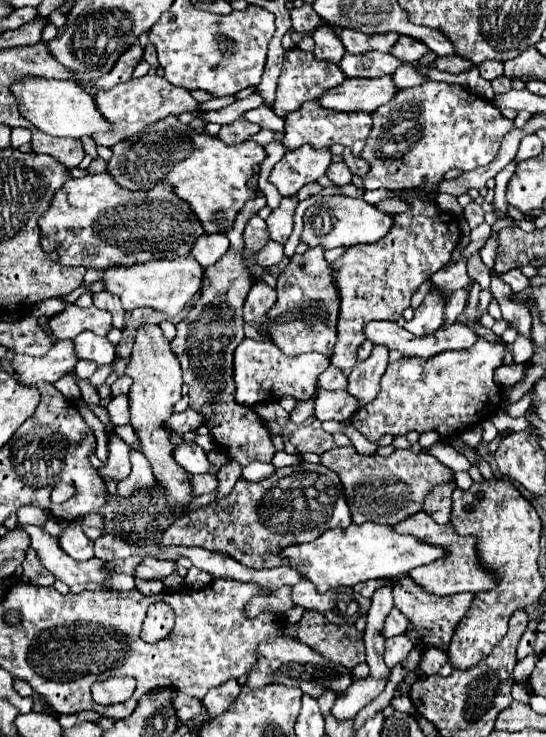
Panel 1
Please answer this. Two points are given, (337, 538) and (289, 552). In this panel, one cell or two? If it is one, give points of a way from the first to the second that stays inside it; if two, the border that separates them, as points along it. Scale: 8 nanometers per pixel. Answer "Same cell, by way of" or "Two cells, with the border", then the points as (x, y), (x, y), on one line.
Same cell, by way of (297, 556)

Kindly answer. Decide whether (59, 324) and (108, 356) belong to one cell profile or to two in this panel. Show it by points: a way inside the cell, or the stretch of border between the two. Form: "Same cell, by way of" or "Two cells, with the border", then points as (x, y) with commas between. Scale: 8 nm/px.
Two cells, with the border (73, 341), (77, 337), (77, 334), (80, 334), (82, 331), (85, 330), (94, 331), (97, 332), (98, 335), (101, 335), (102, 337), (107, 337)

